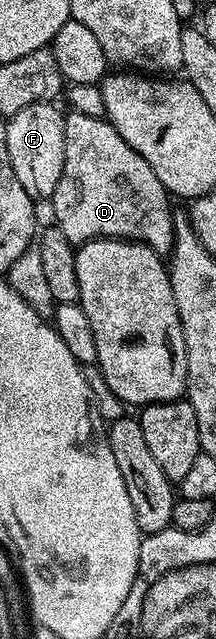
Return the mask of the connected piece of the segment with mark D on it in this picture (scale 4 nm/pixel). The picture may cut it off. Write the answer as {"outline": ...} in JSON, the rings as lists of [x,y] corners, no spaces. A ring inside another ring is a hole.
{"outline":[[[70,111],[64,121],[64,169],[54,190],[53,222],[75,245],[89,239],[130,239],[133,243],[148,245],[156,254],[166,257],[174,248],[174,217],[170,211],[171,196],[160,185],[160,177],[152,173],[152,165],[116,133],[113,125],[104,119],[84,117],[84,113]]]}

